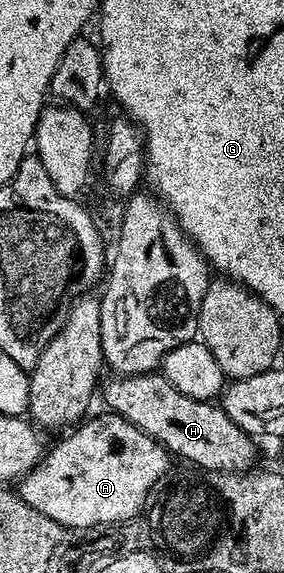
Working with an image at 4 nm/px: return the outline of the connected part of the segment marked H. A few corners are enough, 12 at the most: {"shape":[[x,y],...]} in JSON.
{"shape":[[159,371],[115,375],[106,408],[203,471],[256,468],[252,434]]}

